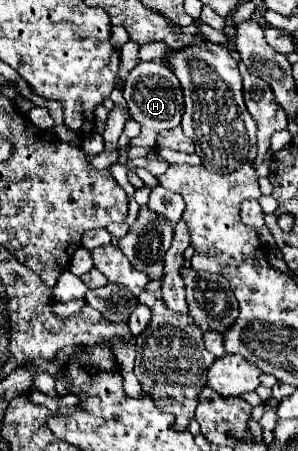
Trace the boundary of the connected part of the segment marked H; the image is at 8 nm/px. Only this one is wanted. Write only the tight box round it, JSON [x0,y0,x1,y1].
[124,61,184,147]

